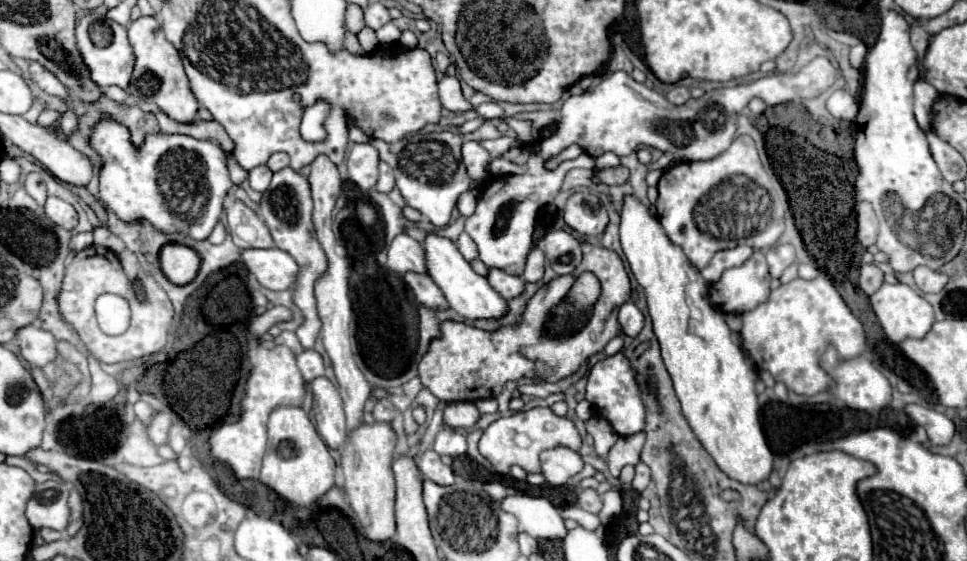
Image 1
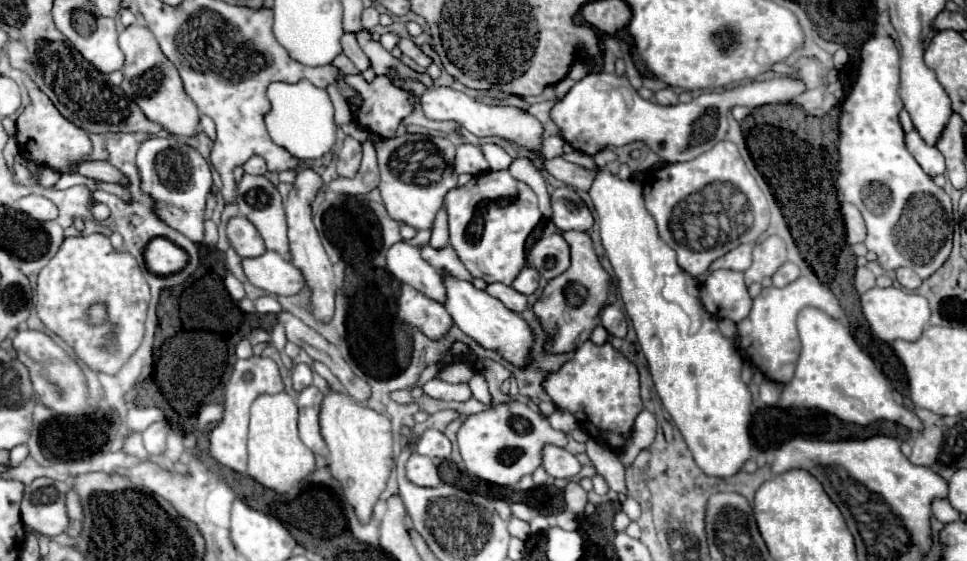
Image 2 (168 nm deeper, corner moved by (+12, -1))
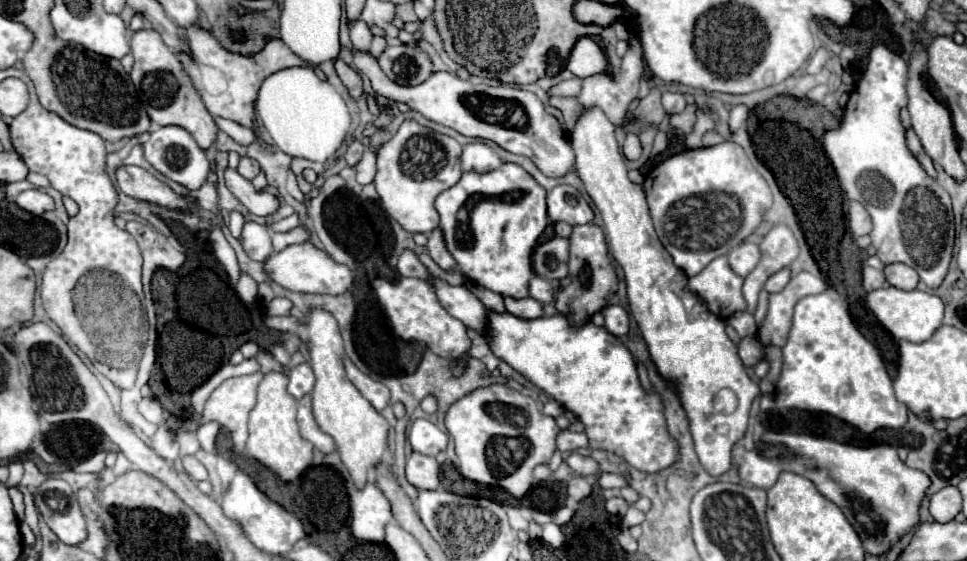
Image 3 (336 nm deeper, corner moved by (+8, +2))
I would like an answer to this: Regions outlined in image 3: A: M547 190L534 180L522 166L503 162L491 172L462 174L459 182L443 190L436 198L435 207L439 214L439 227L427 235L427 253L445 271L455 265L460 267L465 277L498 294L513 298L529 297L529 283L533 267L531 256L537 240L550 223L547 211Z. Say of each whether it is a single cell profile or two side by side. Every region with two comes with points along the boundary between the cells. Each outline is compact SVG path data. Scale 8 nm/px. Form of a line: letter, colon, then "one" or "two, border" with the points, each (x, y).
A: two, border (438, 227), (442, 230), (443, 242), (453, 257), (455, 264)

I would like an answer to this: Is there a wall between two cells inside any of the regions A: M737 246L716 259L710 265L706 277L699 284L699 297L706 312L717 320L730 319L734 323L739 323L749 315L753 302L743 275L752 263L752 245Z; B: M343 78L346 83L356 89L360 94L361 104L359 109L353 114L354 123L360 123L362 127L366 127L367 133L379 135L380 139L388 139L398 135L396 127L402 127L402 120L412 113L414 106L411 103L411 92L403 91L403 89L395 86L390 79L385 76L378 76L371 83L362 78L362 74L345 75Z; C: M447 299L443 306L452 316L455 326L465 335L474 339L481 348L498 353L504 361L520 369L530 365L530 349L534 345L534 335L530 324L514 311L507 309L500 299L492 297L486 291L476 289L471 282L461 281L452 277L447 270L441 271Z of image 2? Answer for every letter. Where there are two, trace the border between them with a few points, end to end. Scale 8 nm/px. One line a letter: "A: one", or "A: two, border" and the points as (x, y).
A: two, border (708, 272), (722, 268), (739, 271), (742, 274)
B: one
C: one

